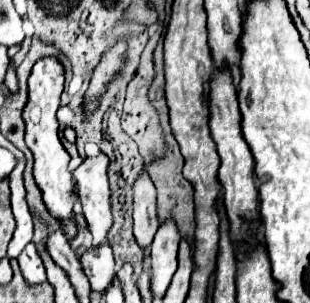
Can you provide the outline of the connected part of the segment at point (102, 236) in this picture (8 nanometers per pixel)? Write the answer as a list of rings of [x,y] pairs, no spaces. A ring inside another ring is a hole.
[[[99,152],[97,156],[85,156],[83,164],[73,170],[79,200],[83,204],[83,216],[87,220],[89,232],[93,234],[93,246],[107,240],[107,230],[113,224],[107,164],[109,158],[103,152]]]

